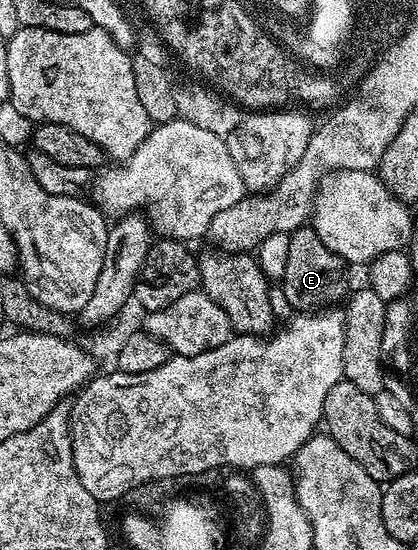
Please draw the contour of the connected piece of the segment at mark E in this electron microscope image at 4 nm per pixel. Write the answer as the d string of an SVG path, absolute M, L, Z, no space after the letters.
M305 227L296 229L291 234L290 251L286 254L286 271L282 286L293 310L319 311L341 302L349 292L348 281L344 278L346 262L337 253L330 251L330 247L322 243L322 239L318 239L315 229Z

